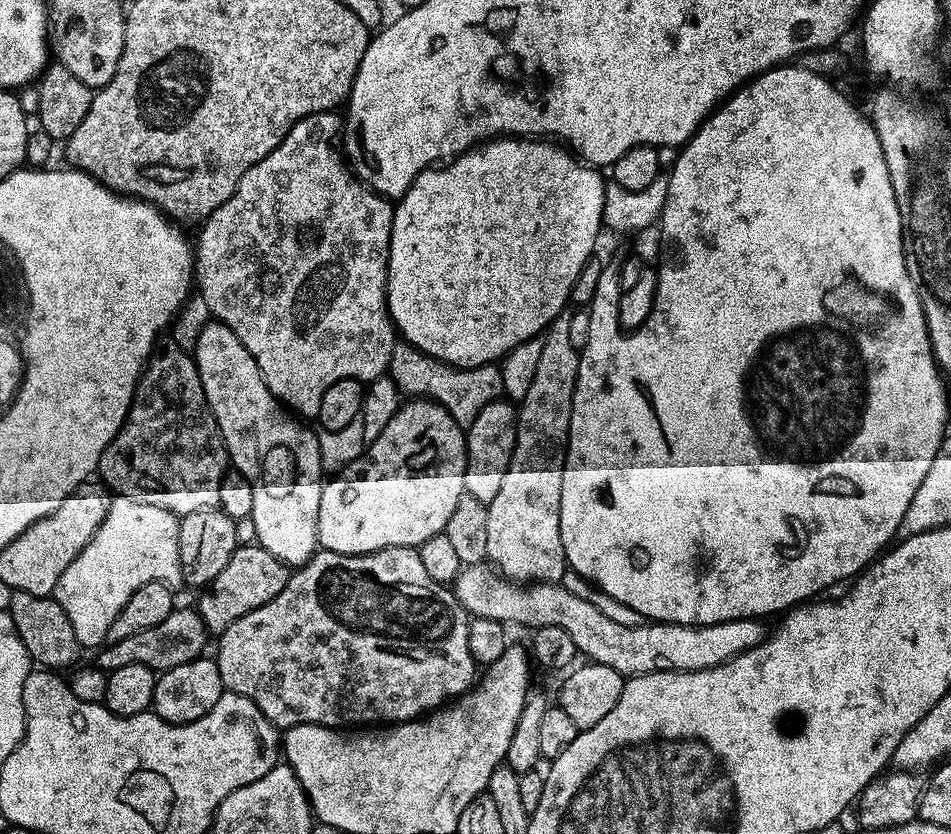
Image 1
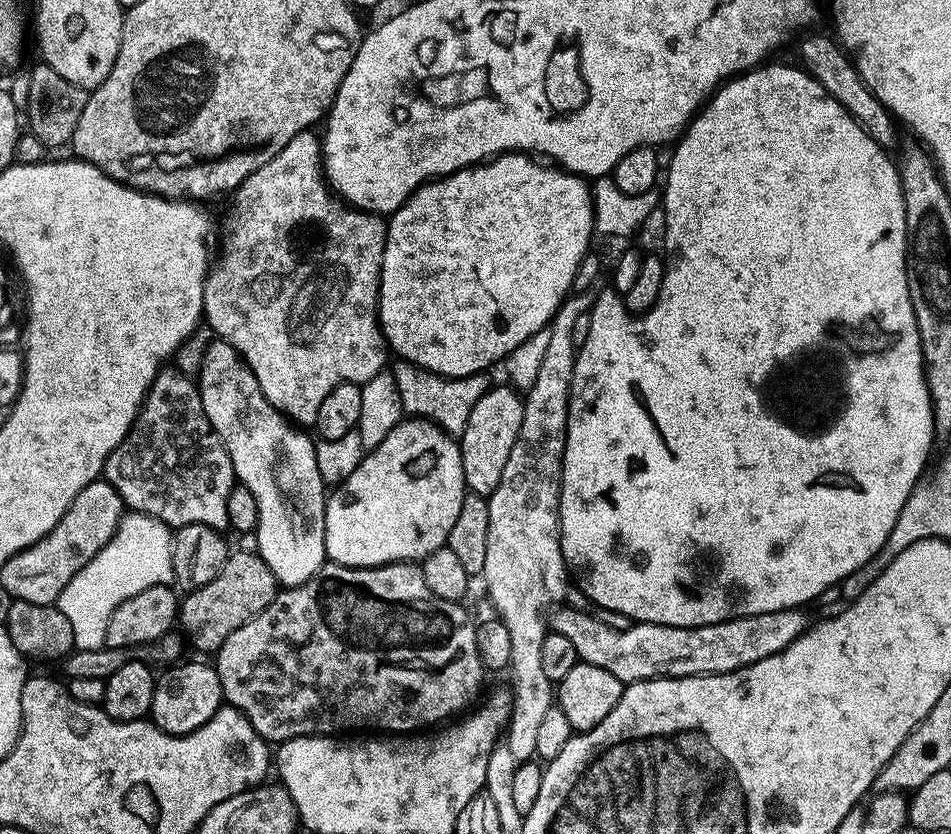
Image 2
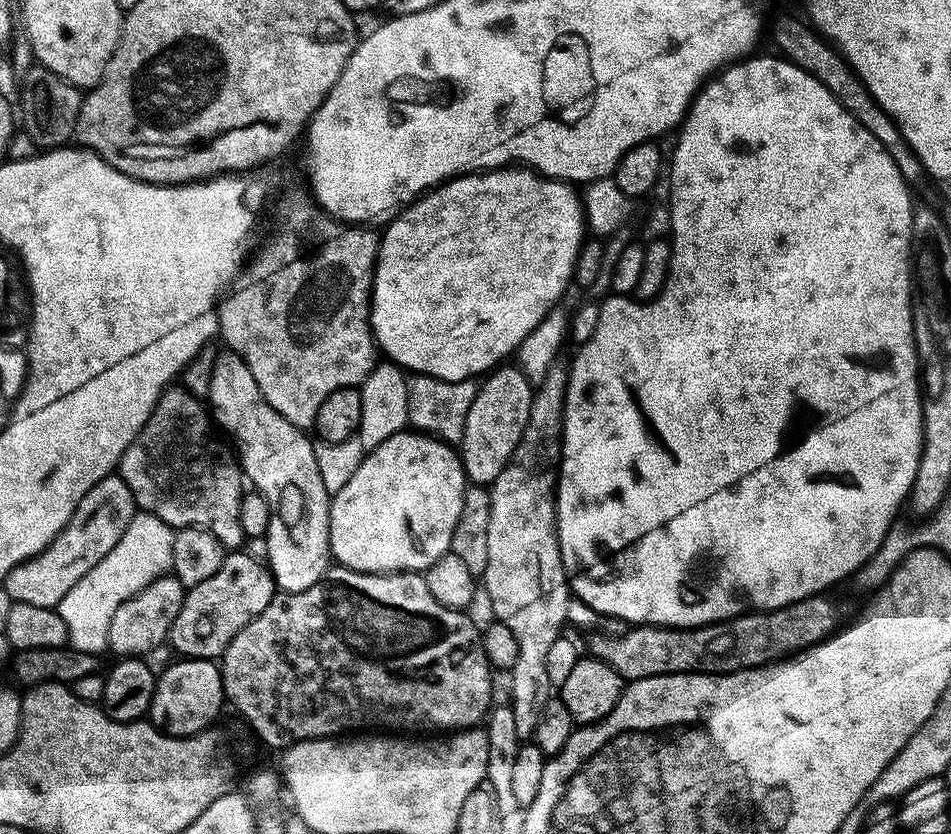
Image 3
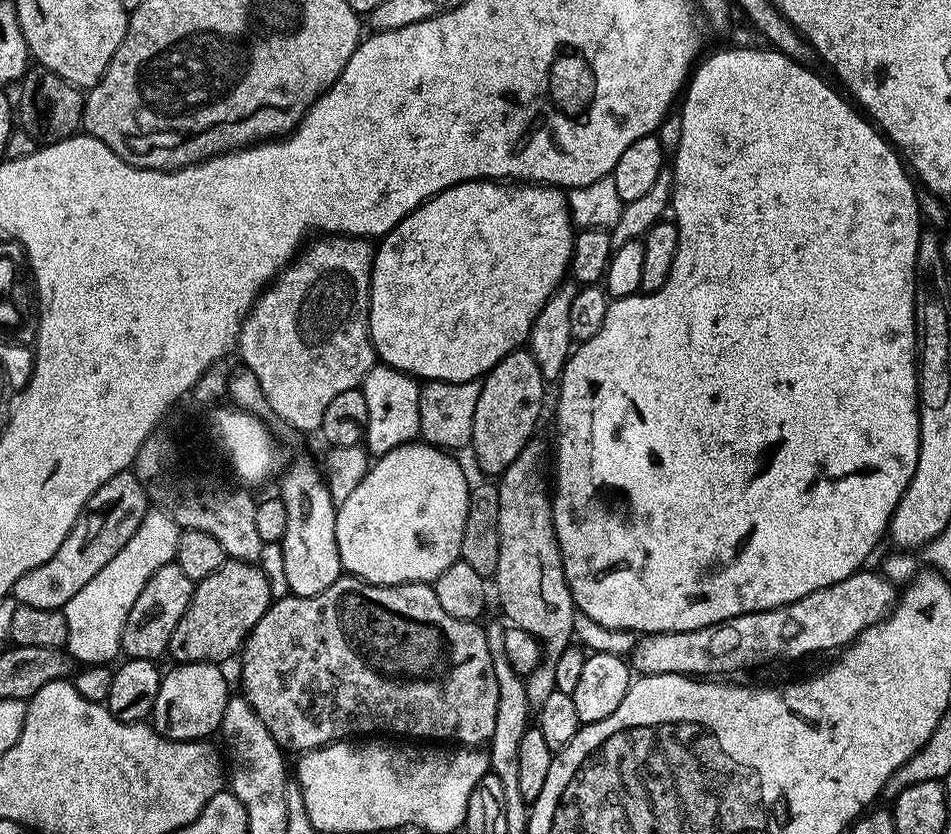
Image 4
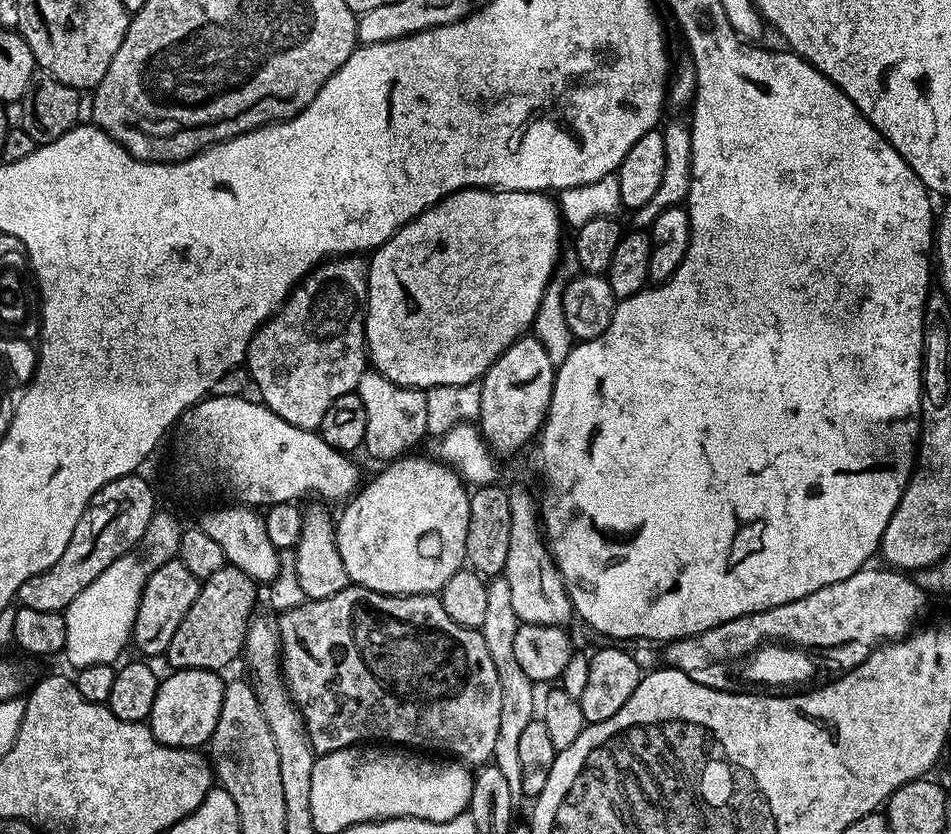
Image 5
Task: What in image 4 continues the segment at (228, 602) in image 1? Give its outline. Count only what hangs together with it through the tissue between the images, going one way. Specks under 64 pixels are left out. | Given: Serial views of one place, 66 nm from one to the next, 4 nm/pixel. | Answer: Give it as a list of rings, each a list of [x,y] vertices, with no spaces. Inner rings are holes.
[[[228,558],[222,566],[218,566],[218,570],[214,570],[214,574],[202,578],[193,587],[190,606],[186,614],[182,614],[182,622],[174,626],[174,634],[168,643],[167,655],[173,656],[176,664],[220,664],[232,655],[235,657],[243,649],[244,642],[254,630],[258,618],[266,614],[274,599],[272,584],[268,581],[267,574],[256,567],[260,566],[246,560]]]

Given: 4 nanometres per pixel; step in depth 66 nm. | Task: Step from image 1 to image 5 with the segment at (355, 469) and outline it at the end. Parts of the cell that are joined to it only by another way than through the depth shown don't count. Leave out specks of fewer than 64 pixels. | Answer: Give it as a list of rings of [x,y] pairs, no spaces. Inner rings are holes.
[[[412,456],[407,458],[397,458],[387,465],[385,472],[380,473],[368,486],[367,484],[354,496],[351,500],[343,505],[344,513],[341,514],[340,520],[335,521],[336,545],[338,546],[338,554],[342,558],[342,566],[348,575],[349,581],[353,585],[361,588],[369,588],[375,592],[381,592],[387,596],[427,596],[436,594],[441,588],[446,586],[447,582],[454,574],[465,567],[466,561],[466,532],[470,521],[470,502],[469,489],[466,487],[465,481],[461,480],[449,465],[443,462],[432,460],[419,460],[418,457]]]

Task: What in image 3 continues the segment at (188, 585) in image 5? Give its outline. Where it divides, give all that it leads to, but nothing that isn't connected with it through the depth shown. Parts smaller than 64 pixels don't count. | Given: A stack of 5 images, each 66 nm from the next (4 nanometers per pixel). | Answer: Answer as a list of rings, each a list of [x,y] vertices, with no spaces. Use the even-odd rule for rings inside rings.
[[[174,574],[159,576],[154,582],[150,582],[138,594],[134,594],[114,614],[110,622],[110,634],[108,635],[109,649],[120,658],[144,658],[161,643],[168,639],[168,632],[174,626],[174,618],[178,618],[178,610],[182,610],[182,602],[185,594],[184,583]]]

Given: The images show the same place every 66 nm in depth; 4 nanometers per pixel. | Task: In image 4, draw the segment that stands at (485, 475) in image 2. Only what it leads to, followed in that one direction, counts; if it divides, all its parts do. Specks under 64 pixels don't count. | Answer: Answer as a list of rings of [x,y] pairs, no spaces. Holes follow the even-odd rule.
[[[517,350],[502,358],[483,377],[478,404],[474,408],[470,451],[476,455],[476,464],[492,478],[507,470],[528,440],[537,435],[536,423],[544,408],[546,381],[538,370],[531,352]]]

